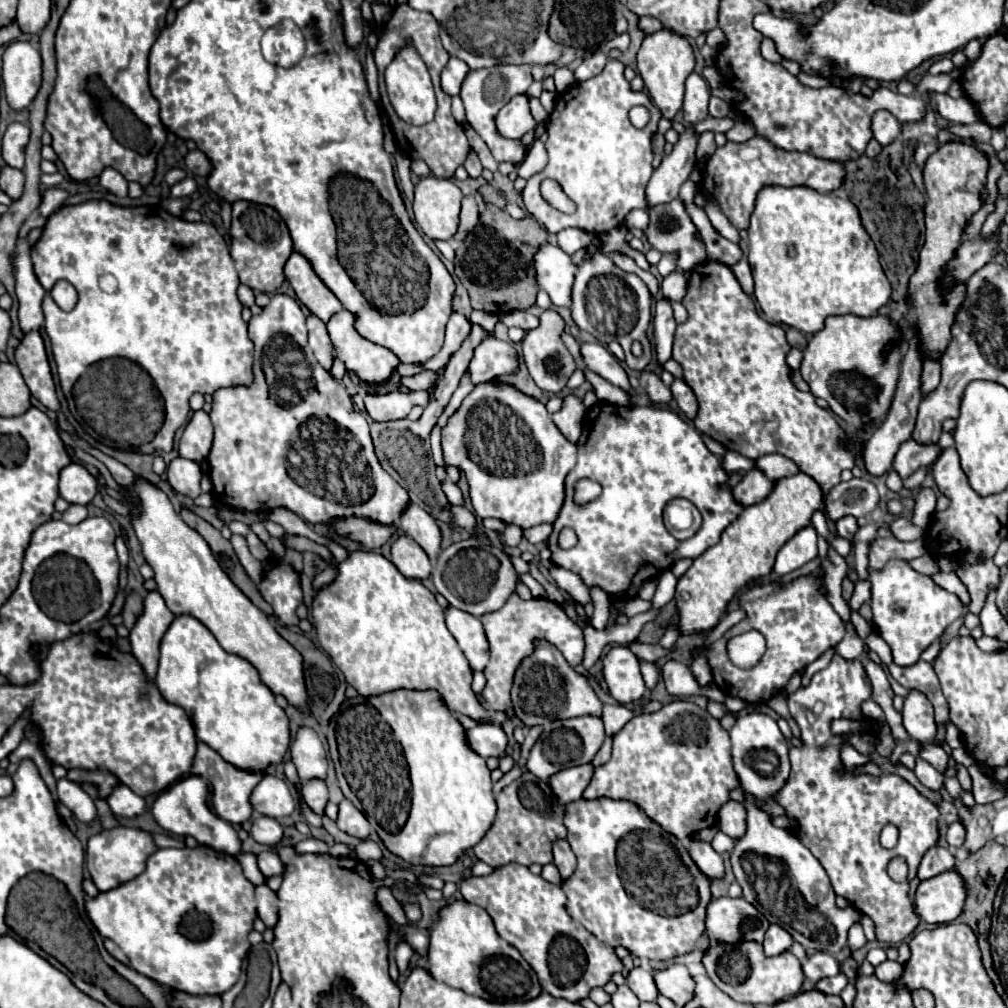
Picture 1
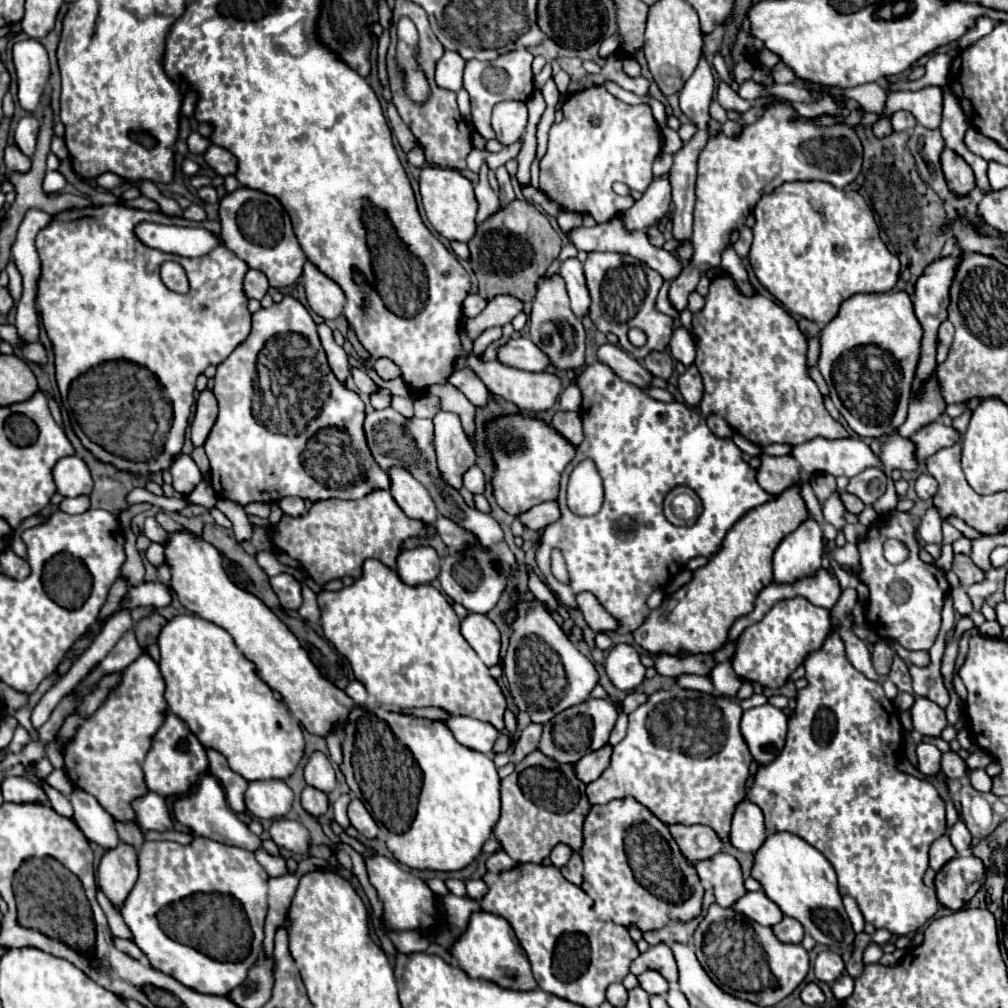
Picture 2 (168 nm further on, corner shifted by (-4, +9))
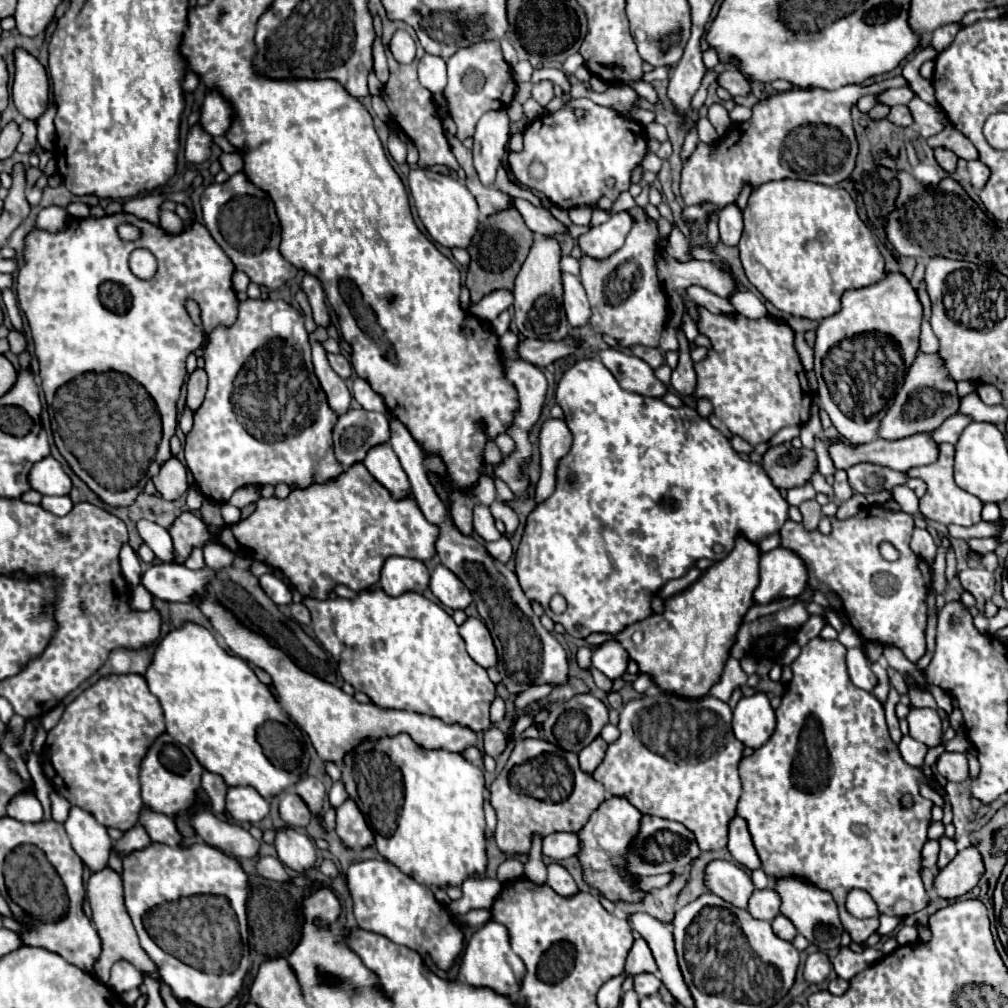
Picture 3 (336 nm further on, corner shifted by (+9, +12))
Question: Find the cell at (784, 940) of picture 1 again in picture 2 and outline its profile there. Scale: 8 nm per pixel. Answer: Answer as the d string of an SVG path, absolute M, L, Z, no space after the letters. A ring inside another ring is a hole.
M783 917L783 921L773 927L773 933L783 943L801 943L801 939L805 935L803 925L793 917Z

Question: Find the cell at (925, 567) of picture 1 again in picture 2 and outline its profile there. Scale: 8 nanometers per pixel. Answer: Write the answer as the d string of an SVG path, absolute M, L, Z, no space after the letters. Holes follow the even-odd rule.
M945 520L942 523L941 528L943 535L943 540L940 544L941 547L943 545L952 544L955 539L959 539L959 537L961 537L961 533L959 533L959 531L957 531L953 525L947 523Z

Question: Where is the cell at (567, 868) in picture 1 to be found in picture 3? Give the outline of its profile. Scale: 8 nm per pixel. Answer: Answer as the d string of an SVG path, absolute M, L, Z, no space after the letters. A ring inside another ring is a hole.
M550 864L548 866L548 886L554 892L558 892L558 896L566 896L566 898L576 896L580 892L574 878L560 864Z

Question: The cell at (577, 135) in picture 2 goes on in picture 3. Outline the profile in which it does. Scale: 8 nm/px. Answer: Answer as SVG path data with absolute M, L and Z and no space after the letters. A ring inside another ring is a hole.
M580 98L580 100L570 100L570 108L558 110L554 114L544 114L544 116L532 120L530 126L524 130L524 148L520 152L512 152L512 150L508 152L508 168L518 184L522 184L530 190L542 192L558 208L570 210L574 206L592 206L598 202L600 196L608 196L610 200L616 200L620 192L628 190L630 174L642 162L646 150L648 150L648 146L644 140L644 132L636 122L616 114L610 108L594 104L588 98ZM574 108L582 108L584 118L576 118ZM532 162L544 164L544 168L546 168L544 178L536 180L530 176L528 168ZM610 178L614 180L614 188L608 188Z

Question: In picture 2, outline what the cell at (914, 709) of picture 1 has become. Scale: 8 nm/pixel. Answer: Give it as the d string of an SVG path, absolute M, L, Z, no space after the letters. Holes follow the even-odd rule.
M915 697L915 703L911 707L911 719L913 719L913 729L921 735L941 735L941 731L947 727L947 719L945 719L945 711L925 699L925 697Z

